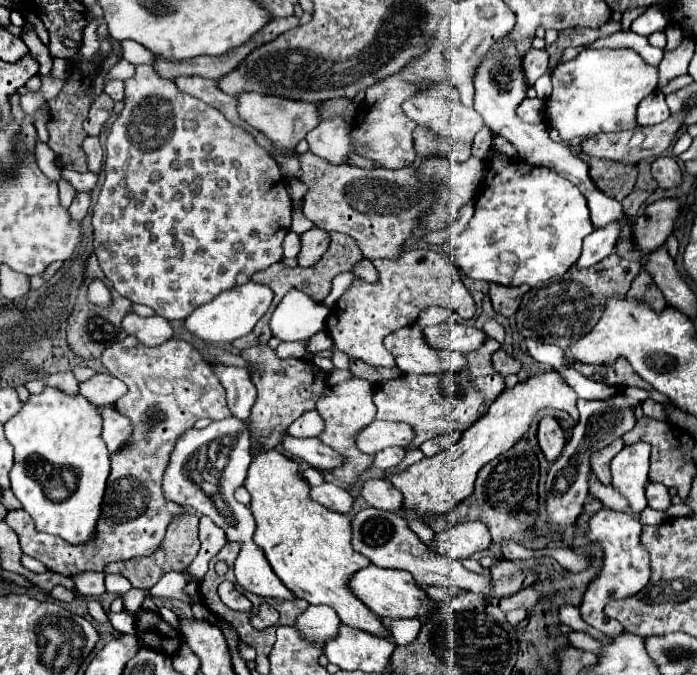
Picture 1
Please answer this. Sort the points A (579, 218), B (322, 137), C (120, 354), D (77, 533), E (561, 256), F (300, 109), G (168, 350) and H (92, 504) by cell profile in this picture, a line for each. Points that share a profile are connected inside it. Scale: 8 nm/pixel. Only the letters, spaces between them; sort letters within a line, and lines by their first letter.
A E
B
C G
D H
F

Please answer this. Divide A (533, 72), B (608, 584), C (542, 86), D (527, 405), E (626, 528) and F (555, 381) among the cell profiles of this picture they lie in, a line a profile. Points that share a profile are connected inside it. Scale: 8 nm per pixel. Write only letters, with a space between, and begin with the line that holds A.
A
B E
C
D F

